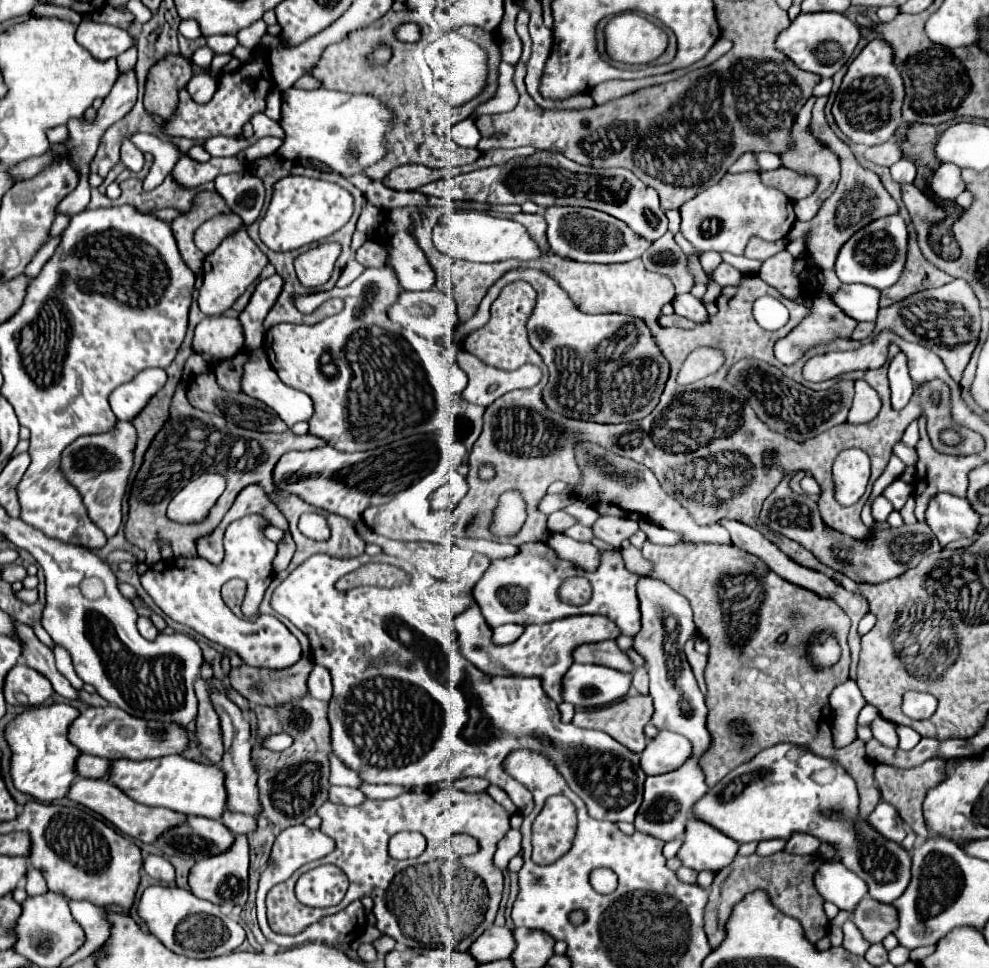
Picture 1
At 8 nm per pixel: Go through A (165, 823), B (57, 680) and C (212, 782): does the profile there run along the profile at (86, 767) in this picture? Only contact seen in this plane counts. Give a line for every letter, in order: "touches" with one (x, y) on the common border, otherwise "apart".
A: touches (91, 777)
B: apart
C: touches (108, 769)

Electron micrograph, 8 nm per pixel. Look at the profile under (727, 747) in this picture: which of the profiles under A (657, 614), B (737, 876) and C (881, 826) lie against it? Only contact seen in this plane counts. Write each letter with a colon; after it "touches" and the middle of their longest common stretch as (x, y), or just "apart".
A: touches (680, 593)
B: apart
C: touches (895, 810)

